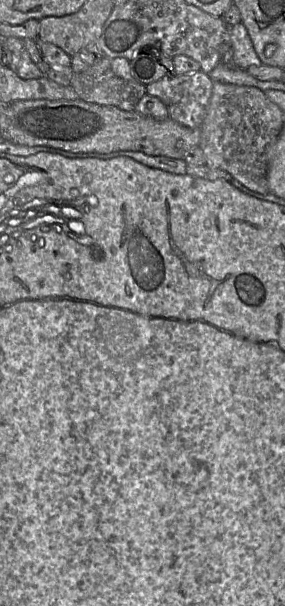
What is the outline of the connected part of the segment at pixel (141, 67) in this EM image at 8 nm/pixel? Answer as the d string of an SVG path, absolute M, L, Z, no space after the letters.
M154 46L140 48L129 64L133 79L145 86L174 75L172 59Z

